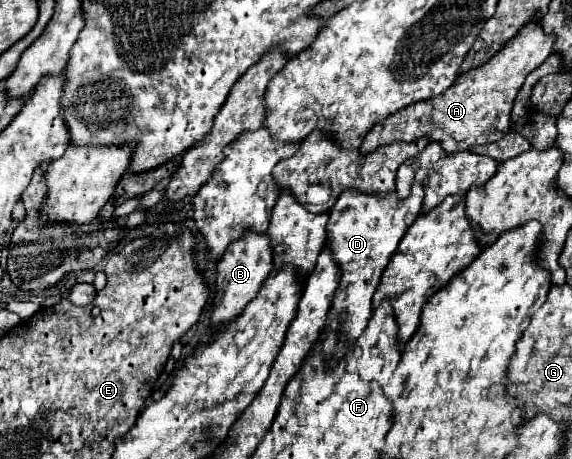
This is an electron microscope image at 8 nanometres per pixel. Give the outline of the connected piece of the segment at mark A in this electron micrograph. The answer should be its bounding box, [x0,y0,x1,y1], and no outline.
[360,23,554,155]

